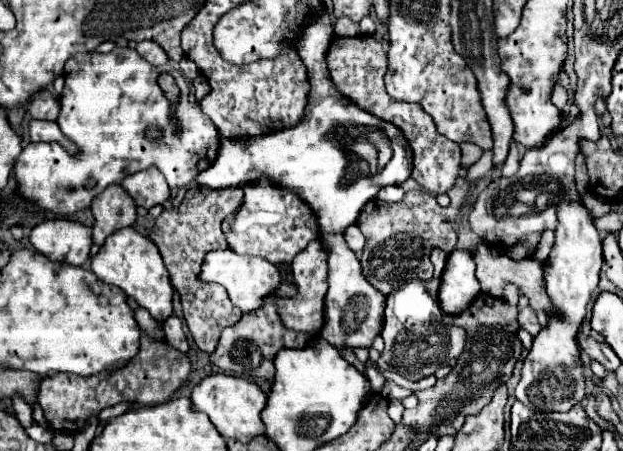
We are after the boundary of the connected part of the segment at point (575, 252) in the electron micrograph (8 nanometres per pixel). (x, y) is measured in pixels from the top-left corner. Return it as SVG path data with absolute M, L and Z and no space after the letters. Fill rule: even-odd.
M582 200L558 202L558 226L554 234L556 242L548 256L548 262L544 264L546 290L550 292L554 314L550 314L548 318L548 328L542 328L534 338L532 350L524 360L522 378L516 386L516 400L526 404L528 408L544 412L568 412L572 406L580 404L586 398L580 348L574 336L586 316L590 294L598 286L598 274L604 264L604 256L594 218L582 204Z

